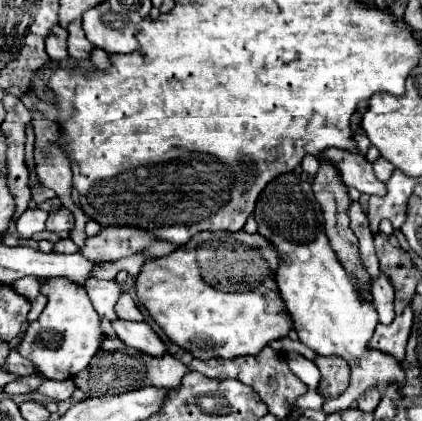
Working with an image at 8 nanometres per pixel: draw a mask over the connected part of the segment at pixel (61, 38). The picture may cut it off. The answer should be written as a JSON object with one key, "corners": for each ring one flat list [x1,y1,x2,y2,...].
{"corners":[[57,23,51,27,49,37,45,39,45,51,53,61,67,59,67,31]]}

